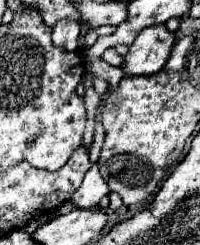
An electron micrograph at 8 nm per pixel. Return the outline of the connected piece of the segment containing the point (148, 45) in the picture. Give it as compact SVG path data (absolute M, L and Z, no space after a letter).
M149 25L129 47L121 69L125 75L153 75L163 69L173 43L175 33L167 31L165 25Z

